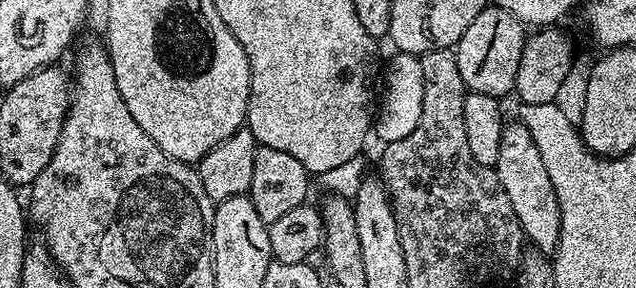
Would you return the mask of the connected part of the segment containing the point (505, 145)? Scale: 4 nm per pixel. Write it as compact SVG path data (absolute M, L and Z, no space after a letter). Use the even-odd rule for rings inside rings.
M507 122L500 133L500 154L493 169L500 177L500 185L504 185L504 193L508 193L508 201L512 201L512 209L516 209L525 242L538 251L552 253L560 241L560 203L556 189L552 189L552 180L548 178L544 161L540 161L540 149L536 149L532 133L522 122L513 122Z

